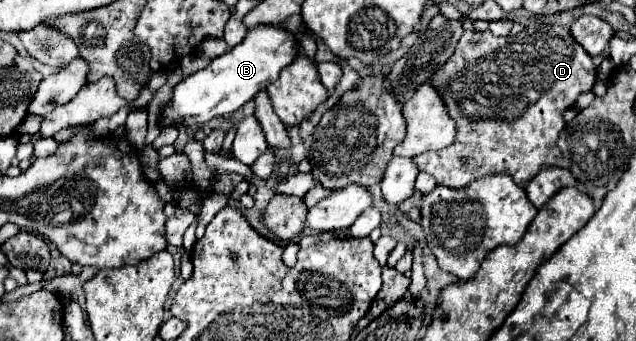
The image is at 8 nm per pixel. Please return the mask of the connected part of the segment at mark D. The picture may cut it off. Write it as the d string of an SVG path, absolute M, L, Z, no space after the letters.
M537 24L529 26L517 36L497 38L491 32L467 30L451 60L435 72L431 84L443 96L451 118L457 122L457 138L441 152L427 152L415 156L419 172L427 172L437 180L437 186L463 188L477 178L491 174L509 174L517 186L525 188L535 174L545 166L569 168L569 162L559 154L557 138L565 126L563 112L575 104L581 92L593 90L597 82L597 68L591 56L571 38L567 26Z

